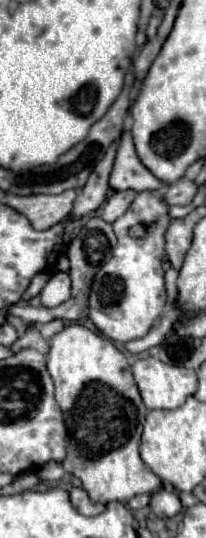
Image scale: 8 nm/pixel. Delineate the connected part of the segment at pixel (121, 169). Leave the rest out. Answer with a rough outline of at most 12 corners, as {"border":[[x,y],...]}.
{"border":[[124,132],[110,174],[112,190],[156,190],[162,182],[136,156]]}

